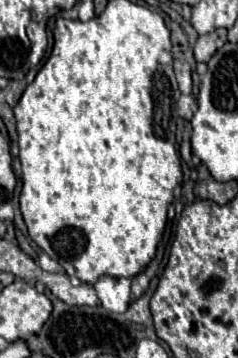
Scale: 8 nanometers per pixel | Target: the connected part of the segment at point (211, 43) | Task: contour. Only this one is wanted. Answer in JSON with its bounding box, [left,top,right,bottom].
[195,32,221,62]

